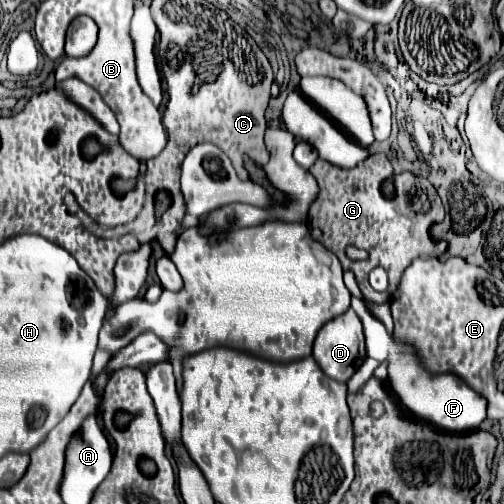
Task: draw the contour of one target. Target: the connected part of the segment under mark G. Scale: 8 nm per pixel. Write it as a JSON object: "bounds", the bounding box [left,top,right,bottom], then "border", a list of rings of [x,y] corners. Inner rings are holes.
{"bounds":[308,154,444,304],"border":[[[370,154],[364,162],[354,166],[354,170],[338,168],[330,162],[316,160],[310,166],[310,174],[318,182],[318,198],[312,202],[308,210],[308,222],[310,222],[310,234],[320,240],[330,252],[338,256],[344,270],[354,272],[356,282],[360,286],[360,292],[364,298],[368,298],[374,304],[384,304],[390,300],[394,290],[398,288],[398,282],[406,270],[406,266],[420,256],[432,256],[438,250],[438,244],[430,238],[430,226],[434,222],[444,220],[444,208],[428,208],[424,212],[418,212],[412,208],[412,190],[416,188],[416,176],[410,172],[398,174],[396,180],[396,196],[386,198],[380,190],[382,182],[392,176],[392,164],[386,158],[386,154]],[[348,244],[354,244],[368,252],[368,260],[354,262],[346,258],[344,248]],[[382,266],[388,272],[388,290],[376,292],[368,284],[368,274],[372,268]]]}

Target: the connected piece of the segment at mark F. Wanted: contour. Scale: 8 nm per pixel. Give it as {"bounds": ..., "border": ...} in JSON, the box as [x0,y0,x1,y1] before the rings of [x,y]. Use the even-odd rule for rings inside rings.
{"bounds":[352,298,486,434],"border":[[[352,298],[352,308],[360,316],[364,324],[364,336],[366,336],[366,352],[370,358],[376,358],[380,362],[388,362],[388,382],[398,398],[398,402],[418,420],[424,420],[432,424],[438,430],[452,432],[452,434],[464,434],[476,430],[482,420],[486,418],[486,400],[470,390],[470,386],[460,380],[454,374],[428,374],[422,366],[418,366],[416,358],[410,352],[402,352],[402,346],[394,342],[394,338],[386,332],[386,326],[366,308],[366,304],[360,298]]]}

